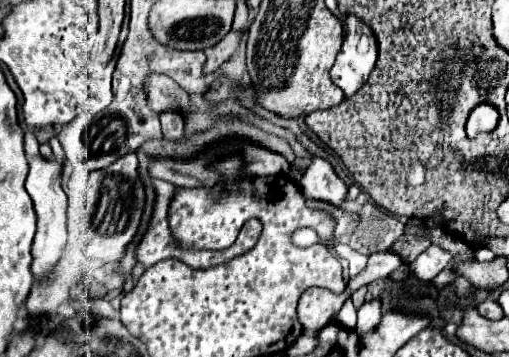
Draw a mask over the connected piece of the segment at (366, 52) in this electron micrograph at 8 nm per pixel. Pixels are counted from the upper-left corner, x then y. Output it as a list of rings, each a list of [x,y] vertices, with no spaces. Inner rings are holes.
[[[357,16],[345,20],[345,40],[331,68],[331,80],[349,98],[369,78],[377,60],[377,40],[369,26]]]

